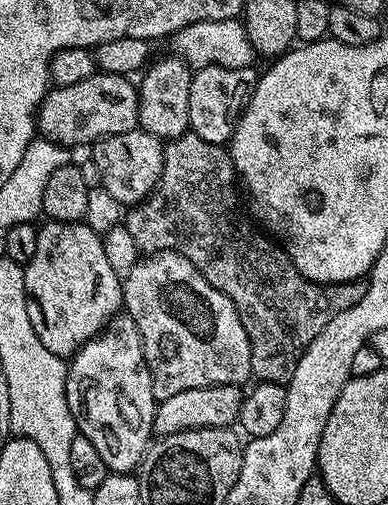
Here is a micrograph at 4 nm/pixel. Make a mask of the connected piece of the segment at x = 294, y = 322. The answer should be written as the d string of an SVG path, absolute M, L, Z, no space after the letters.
M191 131L184 133L182 137L174 137L165 145L163 175L159 183L153 188L152 195L124 214L123 223L127 231L135 235L135 243L142 254L173 249L191 259L207 283L223 291L223 295L227 295L227 299L231 299L239 311L251 343L252 376L257 377L258 382L288 386L291 375L295 375L301 352L308 347L311 339L315 339L315 335L319 335L319 331L323 331L323 327L327 327L327 323L331 323L335 315L339 315L339 311L347 311L347 307L355 307L359 299L363 299L366 282L344 281L338 285L320 285L318 281L305 278L276 240L270 239L264 232L261 234L253 230L254 222L245 218L237 202L238 181L233 157L225 145L207 143L207 139L199 139L199 135Z

